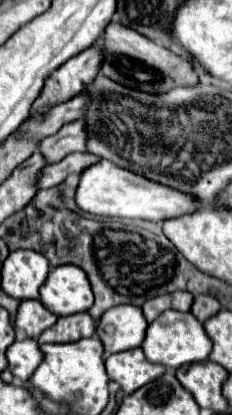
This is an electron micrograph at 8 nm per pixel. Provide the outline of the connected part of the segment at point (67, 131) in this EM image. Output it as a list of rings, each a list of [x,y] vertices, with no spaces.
[[[78,119],[76,123],[66,123],[56,135],[44,137],[40,151],[48,163],[58,163],[74,151],[88,151],[84,139],[88,139],[88,135],[84,135],[84,119]]]

